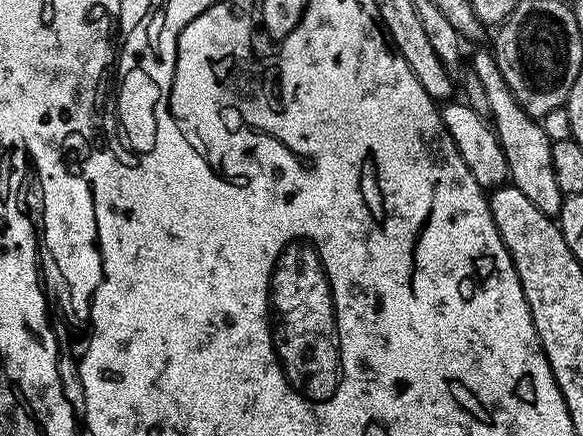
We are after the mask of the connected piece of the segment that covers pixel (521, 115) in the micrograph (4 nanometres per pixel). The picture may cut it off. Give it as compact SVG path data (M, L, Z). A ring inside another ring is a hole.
M491 49L478 51L472 58L470 70L478 76L478 80L482 80L482 89L490 103L490 125L496 131L496 138L506 156L511 185L516 186L522 196L527 196L538 212L549 216L559 215L566 196L558 188L558 180L554 180L554 164L550 160L552 141L546 136L543 125L531 118L518 100L514 100L514 92L510 92L506 80L502 80L496 55Z

